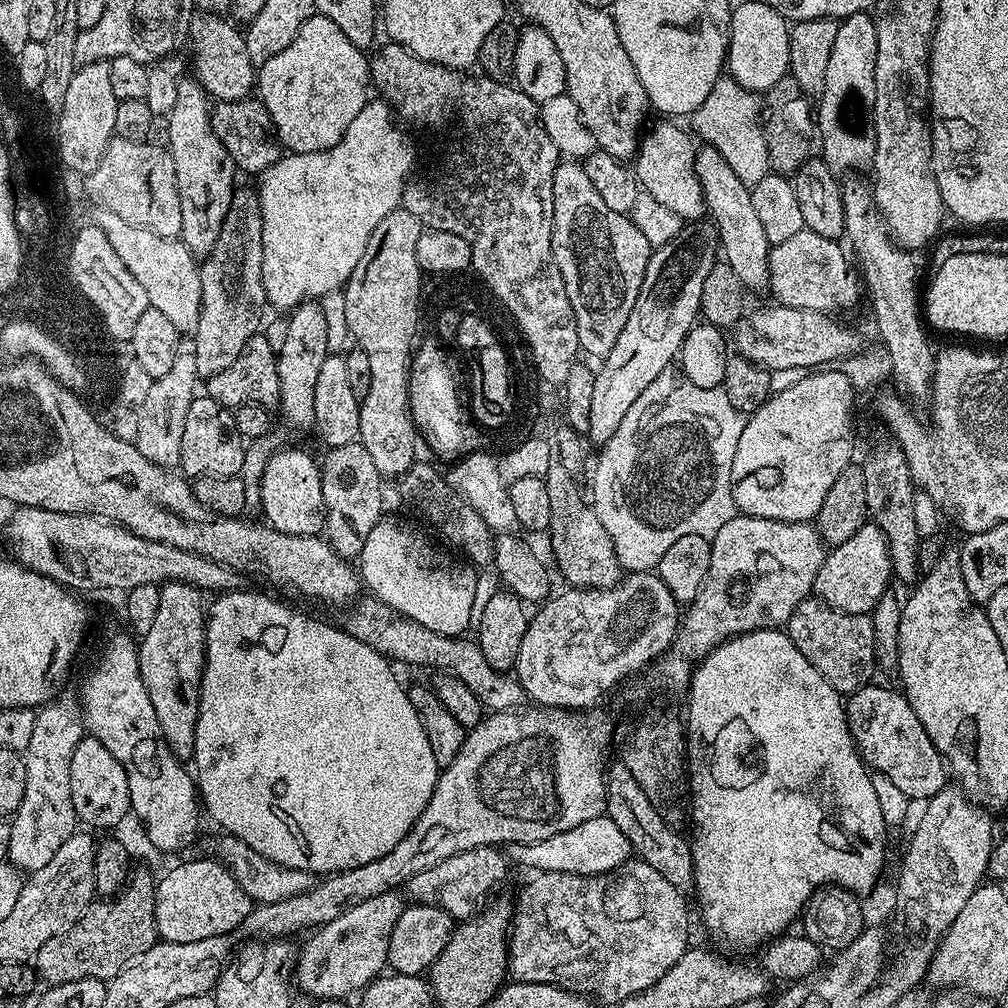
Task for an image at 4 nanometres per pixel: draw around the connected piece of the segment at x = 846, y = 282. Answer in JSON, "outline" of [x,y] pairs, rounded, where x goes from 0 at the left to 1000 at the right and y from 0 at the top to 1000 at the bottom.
{"outline":[[[797,226],[792,232],[787,232],[785,236],[780,236],[780,240],[765,243],[762,251],[762,276],[761,285],[766,285],[769,301],[779,302],[785,306],[795,306],[796,308],[808,308],[809,310],[819,310],[827,312],[831,306],[841,306],[848,300],[852,290],[854,293],[854,281],[848,269],[841,270],[841,258],[837,255],[837,250],[832,246],[829,238],[824,238],[818,234],[813,234]]]}

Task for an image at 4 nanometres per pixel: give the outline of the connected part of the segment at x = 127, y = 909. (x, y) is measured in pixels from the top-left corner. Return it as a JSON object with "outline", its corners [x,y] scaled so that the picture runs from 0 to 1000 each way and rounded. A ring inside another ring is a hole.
{"outline":[[[136,860],[133,868],[123,878],[123,882],[111,892],[99,891],[91,896],[81,907],[77,917],[69,919],[62,927],[50,931],[50,935],[42,935],[42,938],[34,949],[34,959],[45,977],[64,976],[78,972],[112,972],[121,961],[137,946],[145,946],[149,938],[157,935],[155,912],[153,911],[153,895],[155,894],[155,873],[145,862]]]}

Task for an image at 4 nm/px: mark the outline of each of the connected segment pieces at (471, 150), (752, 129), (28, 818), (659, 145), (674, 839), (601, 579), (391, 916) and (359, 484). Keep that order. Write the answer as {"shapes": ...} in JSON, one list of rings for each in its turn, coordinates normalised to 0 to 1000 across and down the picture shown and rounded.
{"shapes":[[[[381,42],[381,45],[377,49],[375,48],[367,56],[367,83],[372,90],[373,87],[377,90],[374,91],[376,98],[383,100],[386,107],[396,112],[398,116],[401,114],[405,119],[418,119],[425,127],[437,127],[438,133],[440,134],[440,152],[438,153],[437,160],[422,175],[415,176],[416,174],[414,174],[412,177],[406,178],[405,182],[401,184],[399,204],[407,212],[411,212],[411,216],[415,216],[422,227],[442,228],[442,232],[454,232],[454,236],[468,239],[466,245],[471,250],[472,265],[483,275],[485,282],[488,282],[492,290],[499,294],[500,299],[507,303],[508,310],[515,313],[516,319],[521,325],[520,329],[523,329],[524,335],[528,338],[528,344],[532,347],[534,368],[539,372],[541,382],[558,383],[565,371],[565,363],[573,360],[576,347],[569,308],[565,304],[565,292],[562,292],[562,280],[558,280],[558,272],[554,268],[548,247],[548,221],[550,220],[550,188],[548,186],[550,185],[550,169],[558,161],[558,156],[556,150],[550,145],[550,141],[546,141],[546,133],[542,133],[542,129],[538,125],[536,103],[527,99],[521,91],[507,82],[487,79],[486,76],[479,73],[464,75],[468,73],[415,58],[397,44]]],[[[715,73],[712,81],[708,81],[708,89],[704,89],[700,101],[696,101],[696,105],[692,105],[692,109],[687,112],[686,130],[691,136],[694,134],[701,146],[712,149],[712,153],[716,153],[716,157],[724,161],[724,169],[728,169],[728,173],[732,173],[738,183],[745,185],[764,171],[755,115],[755,96],[744,88],[737,87],[725,75]]],[[[63,688],[57,689],[36,706],[30,740],[22,747],[26,760],[26,788],[22,788],[22,796],[10,813],[8,853],[25,866],[42,863],[42,859],[58,847],[58,839],[76,824],[75,805],[69,793],[69,752],[73,752],[73,740],[77,740],[84,729],[80,699],[66,694]]],[[[663,117],[656,118],[656,120],[656,123],[649,124],[647,128],[644,126],[638,132],[635,145],[629,156],[629,170],[632,180],[636,188],[645,192],[645,196],[653,196],[653,200],[657,200],[657,204],[662,204],[663,207],[669,208],[669,212],[673,212],[673,216],[677,220],[697,218],[700,214],[700,207],[698,204],[696,185],[692,181],[692,173],[690,172],[691,144],[687,144],[688,136],[682,130],[679,132],[671,124],[674,122],[668,121]]],[[[611,754],[600,765],[602,776],[601,808],[613,819],[613,822],[623,831],[630,848],[648,859],[653,867],[671,882],[681,885],[688,879],[688,847],[686,836],[672,826],[668,818],[663,817],[652,806],[652,802],[645,796],[637,780],[630,775],[625,764],[622,764],[617,754]]],[[[555,450],[546,454],[546,466],[539,472],[542,486],[546,489],[546,522],[548,548],[552,551],[552,560],[560,570],[560,579],[568,583],[608,583],[617,574],[617,564],[609,538],[601,530],[601,522],[591,513],[590,504],[575,489],[571,481],[572,473],[560,461]]],[[[390,883],[375,887],[375,891],[363,891],[355,899],[347,899],[343,907],[335,907],[331,915],[323,915],[309,926],[310,929],[299,940],[292,952],[292,976],[298,979],[301,987],[315,992],[341,992],[345,987],[356,985],[365,979],[374,968],[382,963],[385,955],[387,927],[391,927],[391,915],[401,906],[403,893],[396,884]]],[[[355,438],[326,444],[317,460],[319,494],[321,495],[321,528],[323,535],[336,552],[356,553],[367,526],[379,515],[381,488],[377,485],[379,473],[375,462],[367,455],[363,442]]]]}

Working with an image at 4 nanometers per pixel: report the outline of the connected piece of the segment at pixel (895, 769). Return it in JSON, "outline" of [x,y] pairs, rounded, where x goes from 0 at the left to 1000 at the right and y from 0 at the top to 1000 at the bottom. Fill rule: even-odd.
{"outline":[[[862,677],[840,691],[839,705],[841,722],[845,726],[845,736],[853,748],[853,753],[865,766],[879,768],[879,772],[883,772],[883,776],[887,776],[887,780],[891,780],[891,784],[895,784],[895,788],[899,788],[902,795],[919,796],[924,790],[931,788],[931,784],[938,782],[942,767],[937,753],[933,750],[933,745],[927,740],[927,736],[923,736],[923,728],[919,728],[911,708],[903,704],[903,696],[897,691],[896,686],[888,682],[887,684],[876,683],[869,678]]]}

